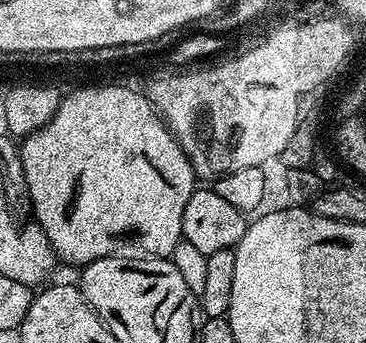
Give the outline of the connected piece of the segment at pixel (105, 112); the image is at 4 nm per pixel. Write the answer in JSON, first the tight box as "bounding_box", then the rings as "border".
{"bounding_box":[20,84,195,266],"border":[[[121,84],[77,88],[70,96],[62,95],[53,117],[20,144],[23,183],[33,203],[31,216],[47,234],[58,261],[84,266],[108,256],[172,257],[175,246],[183,239],[183,209],[195,190],[195,177],[191,162],[144,91],[136,92]]]}

